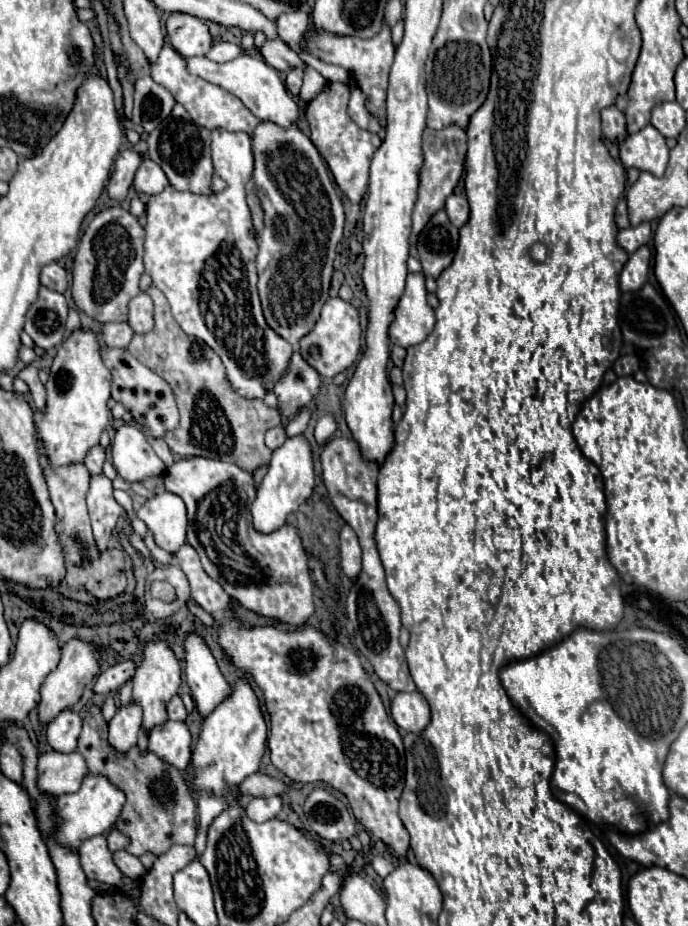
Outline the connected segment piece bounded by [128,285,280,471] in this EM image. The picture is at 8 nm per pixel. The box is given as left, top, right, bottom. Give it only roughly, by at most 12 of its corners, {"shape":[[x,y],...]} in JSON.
{"shape":[[154,285],[128,347],[180,409],[172,453],[256,471],[278,409],[242,399]]}

